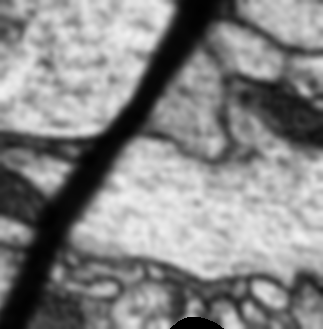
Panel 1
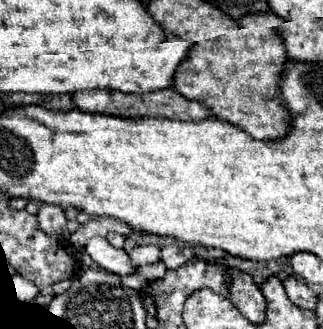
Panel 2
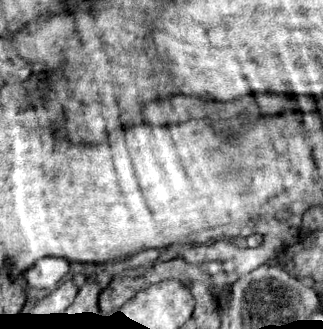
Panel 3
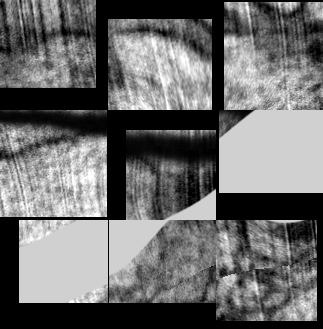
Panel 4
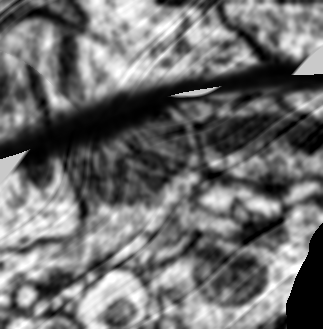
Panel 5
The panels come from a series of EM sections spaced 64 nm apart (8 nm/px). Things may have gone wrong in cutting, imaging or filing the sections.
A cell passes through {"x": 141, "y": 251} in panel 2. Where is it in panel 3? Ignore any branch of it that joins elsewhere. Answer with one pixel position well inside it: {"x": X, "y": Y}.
{"x": 219, "y": 251}

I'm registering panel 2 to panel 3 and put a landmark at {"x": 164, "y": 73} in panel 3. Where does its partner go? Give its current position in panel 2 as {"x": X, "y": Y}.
{"x": 193, "y": 71}

